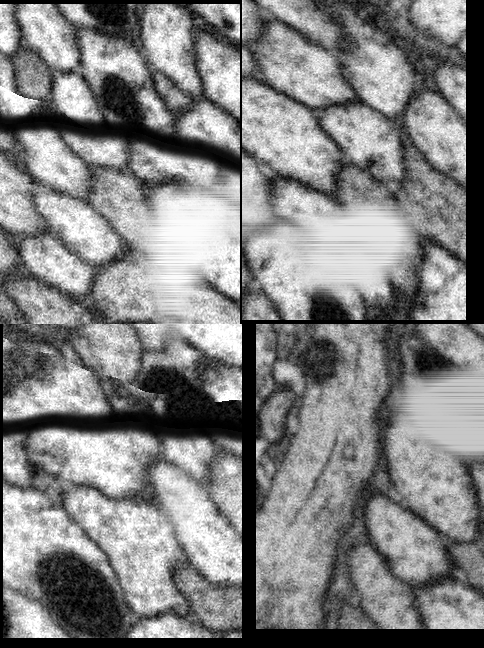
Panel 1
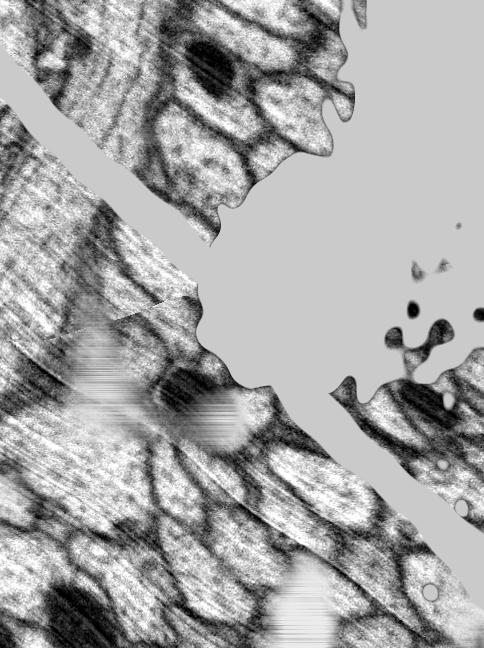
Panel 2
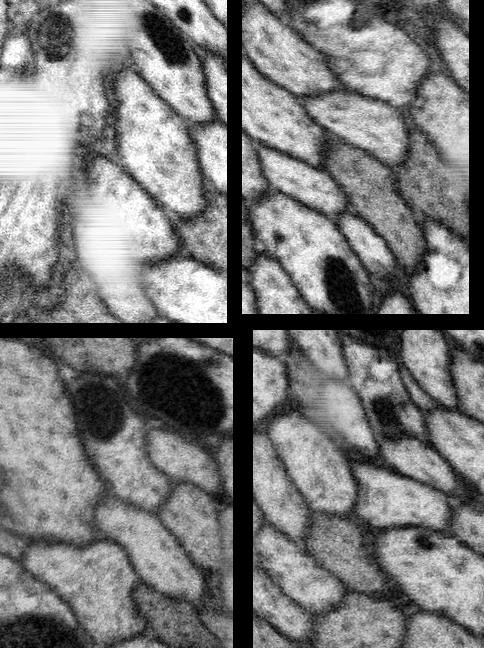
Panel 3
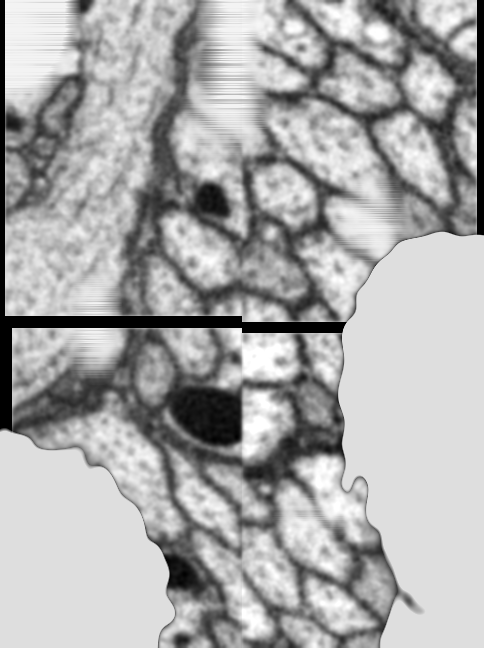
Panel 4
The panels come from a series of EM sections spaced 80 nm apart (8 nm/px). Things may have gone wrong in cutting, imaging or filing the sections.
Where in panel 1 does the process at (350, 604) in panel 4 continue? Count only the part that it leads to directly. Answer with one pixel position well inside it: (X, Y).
(87, 233)

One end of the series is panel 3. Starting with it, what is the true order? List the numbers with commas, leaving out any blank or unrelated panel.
3, 1, 2, 4

